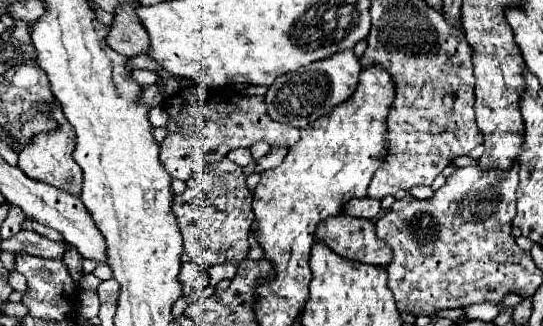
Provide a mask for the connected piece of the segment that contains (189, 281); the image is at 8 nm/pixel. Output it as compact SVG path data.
M185 262L181 266L179 280L183 284L183 294L193 294L195 290L209 286L209 274L197 266L197 262Z

